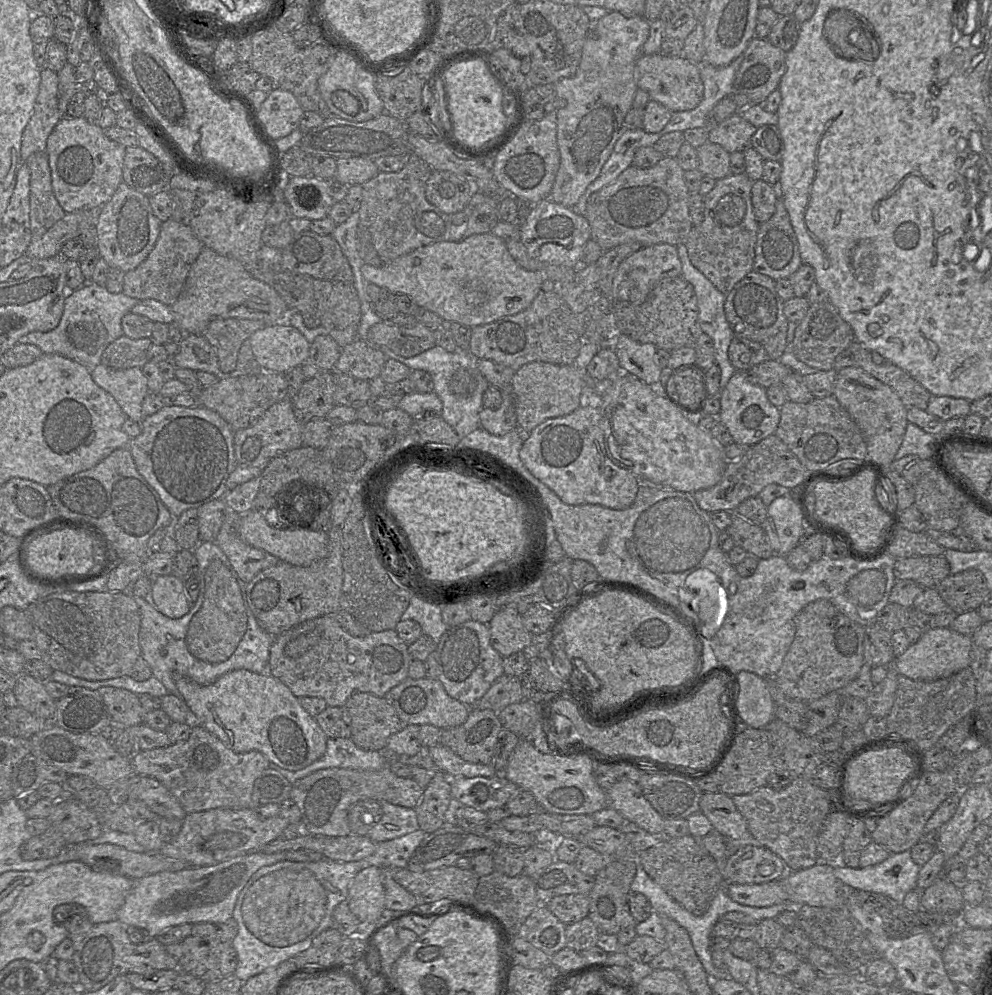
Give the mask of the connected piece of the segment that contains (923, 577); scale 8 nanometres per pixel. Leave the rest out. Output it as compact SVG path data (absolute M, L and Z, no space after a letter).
M944 555L909 557L896 559L893 573L896 580L912 580L923 588L936 588L950 575L950 567Z

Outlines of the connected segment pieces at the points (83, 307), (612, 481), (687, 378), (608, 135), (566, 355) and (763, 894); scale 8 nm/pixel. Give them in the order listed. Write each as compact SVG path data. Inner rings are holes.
M86 281L78 290L65 291L64 309L56 328L48 332L31 332L18 343L36 345L44 354L58 354L72 359L91 371L101 364L101 355L107 346L123 336L122 318L131 312L140 300L123 292L112 294L103 286Z
M597 400L584 402L570 414L550 418L537 425L524 440L519 457L535 478L550 488L562 502L568 505L594 504L622 510L633 503L639 487L637 476L615 465L606 455L604 433L601 429L601 412Z
M695 369L672 372L664 388L670 398L694 409L699 408L705 398L704 376Z
M609 11L602 17L586 38L576 74L554 83L555 97L552 103L557 117L557 146L560 165L550 199L565 207L574 206L586 188L599 176L611 155L617 140L625 132L624 119L632 108L638 89L635 81L635 62L642 55L642 47L649 36L649 23L644 16L625 17L617 11Z
M557 289L539 291L531 305L517 314L472 327L468 351L478 359L491 360L517 371L534 361L573 365L583 343L583 316L568 307Z
M780 880L761 884L726 884L726 891L735 902L751 907L790 902Z

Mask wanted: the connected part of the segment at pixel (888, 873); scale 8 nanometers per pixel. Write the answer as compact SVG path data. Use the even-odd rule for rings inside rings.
M904 851L901 853L891 853L884 861L868 867L850 868L850 867L846 867L840 862L827 862L827 863L834 863L834 875L844 885L862 891L880 893L900 903L903 902L908 892L917 889L917 879L918 879L920 866L918 866L912 860L910 851Z

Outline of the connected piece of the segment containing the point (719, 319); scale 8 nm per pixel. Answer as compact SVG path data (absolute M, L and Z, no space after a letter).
M684 244L677 245L676 247L682 265L681 277L692 284L696 294L700 328L703 333L712 338L714 343L715 363L720 367L721 378L718 392L711 397L720 398L723 389L736 371L728 357L728 348L735 334L725 316L724 303L726 295L718 290L708 278L706 278L698 269L693 266L688 256L687 248Z

